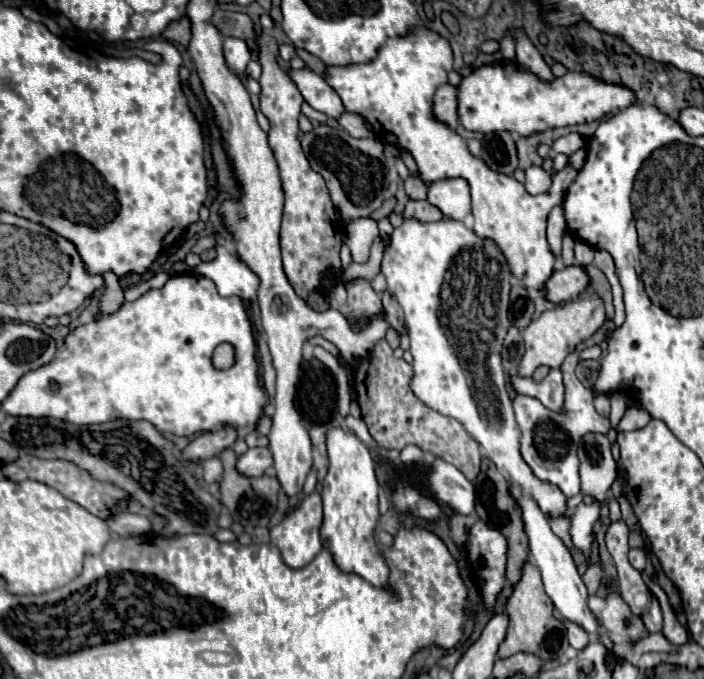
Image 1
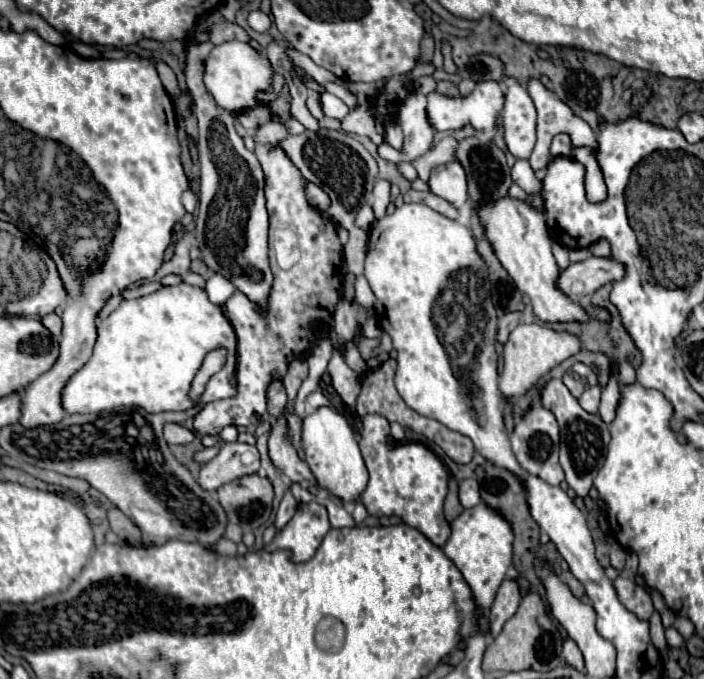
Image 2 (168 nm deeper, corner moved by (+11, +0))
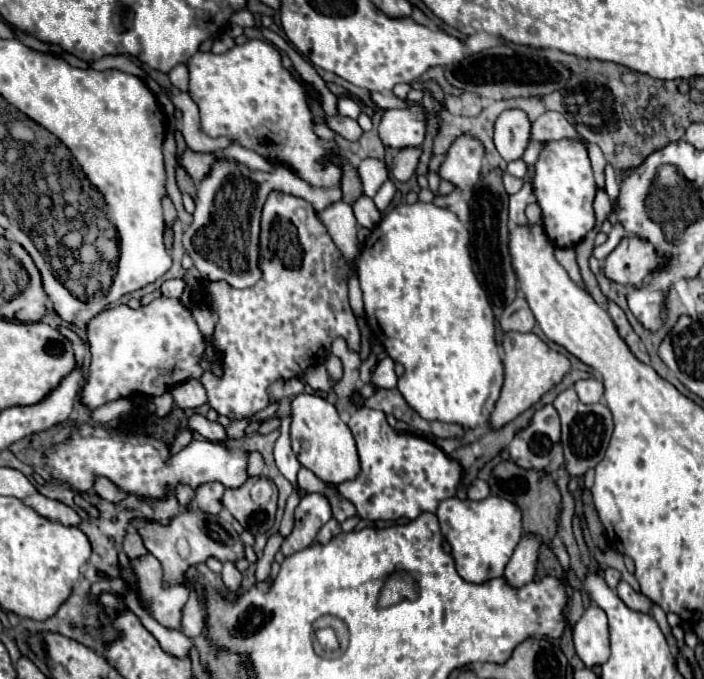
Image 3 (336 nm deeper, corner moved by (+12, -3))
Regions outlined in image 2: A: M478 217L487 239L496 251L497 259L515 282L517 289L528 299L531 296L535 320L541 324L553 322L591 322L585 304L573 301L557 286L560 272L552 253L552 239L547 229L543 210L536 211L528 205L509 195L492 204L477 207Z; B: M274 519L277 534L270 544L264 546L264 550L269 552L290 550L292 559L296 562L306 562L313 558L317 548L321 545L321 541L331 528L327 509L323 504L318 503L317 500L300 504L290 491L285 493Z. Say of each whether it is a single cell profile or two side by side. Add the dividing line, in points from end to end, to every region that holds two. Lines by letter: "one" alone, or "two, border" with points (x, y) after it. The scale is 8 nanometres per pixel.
A: one
B: two, border (298, 503), (295, 506), (293, 515), (277, 533)

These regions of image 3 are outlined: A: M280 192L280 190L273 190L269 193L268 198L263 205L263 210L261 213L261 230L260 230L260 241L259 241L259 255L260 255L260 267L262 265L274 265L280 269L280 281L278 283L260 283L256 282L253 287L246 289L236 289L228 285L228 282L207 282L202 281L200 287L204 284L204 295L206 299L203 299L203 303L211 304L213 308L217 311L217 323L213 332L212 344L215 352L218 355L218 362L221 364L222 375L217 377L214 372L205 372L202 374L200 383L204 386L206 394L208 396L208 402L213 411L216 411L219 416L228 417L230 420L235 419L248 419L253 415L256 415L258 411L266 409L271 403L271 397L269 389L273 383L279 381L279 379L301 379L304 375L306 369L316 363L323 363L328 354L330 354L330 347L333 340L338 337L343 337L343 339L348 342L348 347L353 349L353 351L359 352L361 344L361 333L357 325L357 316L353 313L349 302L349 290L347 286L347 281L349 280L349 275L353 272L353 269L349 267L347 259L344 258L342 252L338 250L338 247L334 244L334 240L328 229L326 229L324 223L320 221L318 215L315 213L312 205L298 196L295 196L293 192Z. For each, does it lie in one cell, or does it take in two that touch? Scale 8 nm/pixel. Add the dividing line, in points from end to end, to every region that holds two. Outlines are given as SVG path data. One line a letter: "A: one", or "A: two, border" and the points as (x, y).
A: one

